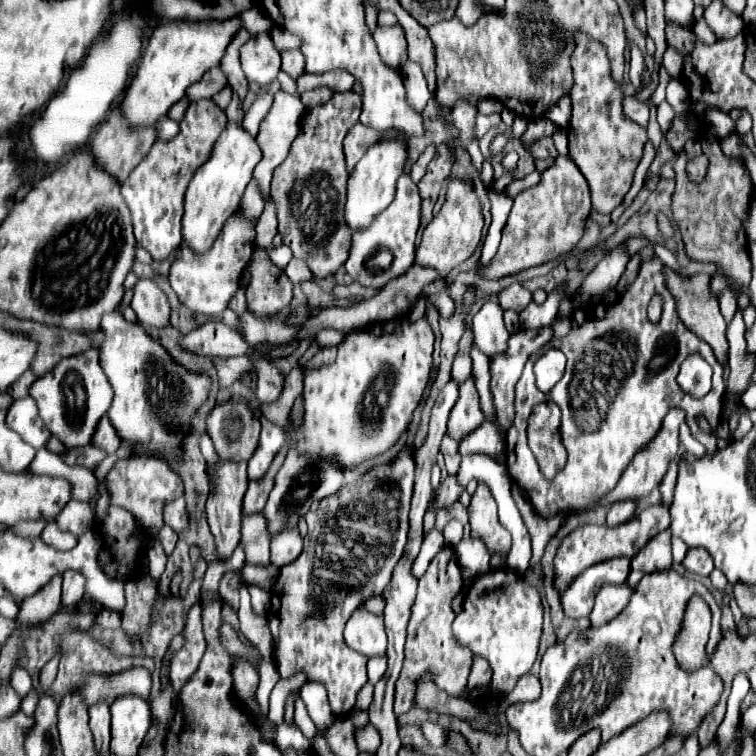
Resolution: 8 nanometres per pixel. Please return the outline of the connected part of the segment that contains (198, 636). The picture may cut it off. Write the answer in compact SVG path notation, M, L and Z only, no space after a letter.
M196 602L188 614L188 622L184 626L186 632L186 642L184 646L172 656L172 686L176 693L194 674L194 668L198 668L198 660L202 658L204 652L204 636L202 636L202 622L200 622L200 604Z

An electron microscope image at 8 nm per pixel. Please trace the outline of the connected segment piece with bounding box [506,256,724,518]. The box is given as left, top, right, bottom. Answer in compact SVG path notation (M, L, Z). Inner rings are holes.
M652 256L640 266L636 280L616 302L576 308L572 312L570 334L560 340L552 338L544 348L558 348L566 354L568 364L564 378L548 396L530 390L530 370L536 362L536 354L532 354L530 364L526 362L524 374L516 384L516 418L506 434L506 444L512 444L508 446L506 468L540 516L548 518L566 510L580 512L586 504L596 504L596 500L606 496L616 486L634 454L658 432L662 418L670 408L686 410L692 436L706 446L706 454L716 452L714 434L700 430L696 416L704 416L710 428L720 424L724 408L722 364L716 360L712 348L708 348L708 344L690 332L678 318L676 302L666 288L664 264L658 256ZM654 294L660 294L664 300L658 324L652 324L646 316L646 306ZM692 352L702 354L714 368L714 386L702 400L694 400L676 384L680 362ZM546 400L558 402L562 413L562 442L568 450L568 464L552 480L542 476L526 442L532 406Z

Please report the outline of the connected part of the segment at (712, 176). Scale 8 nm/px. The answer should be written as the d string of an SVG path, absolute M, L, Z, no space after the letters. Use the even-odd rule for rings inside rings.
M712 134L702 138L702 150L710 160L708 174L702 182L690 182L684 170L684 156L674 162L676 172L676 192L674 192L674 220L682 232L686 252L692 260L716 262L722 260L722 270L726 274L738 274L738 284L746 286L752 278L752 262L748 256L746 234L742 228L742 218L748 212L750 194L754 190L748 168L740 160L724 156L718 140Z

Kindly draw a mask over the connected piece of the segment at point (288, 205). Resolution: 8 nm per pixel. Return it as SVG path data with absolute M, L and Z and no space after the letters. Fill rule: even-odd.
M336 92L332 98L306 112L302 132L296 136L288 158L274 170L272 198L278 212L278 230L294 258L306 260L316 278L326 278L338 272L348 260L350 228L344 220L346 204L346 164L342 140L358 122L362 98L356 92Z

